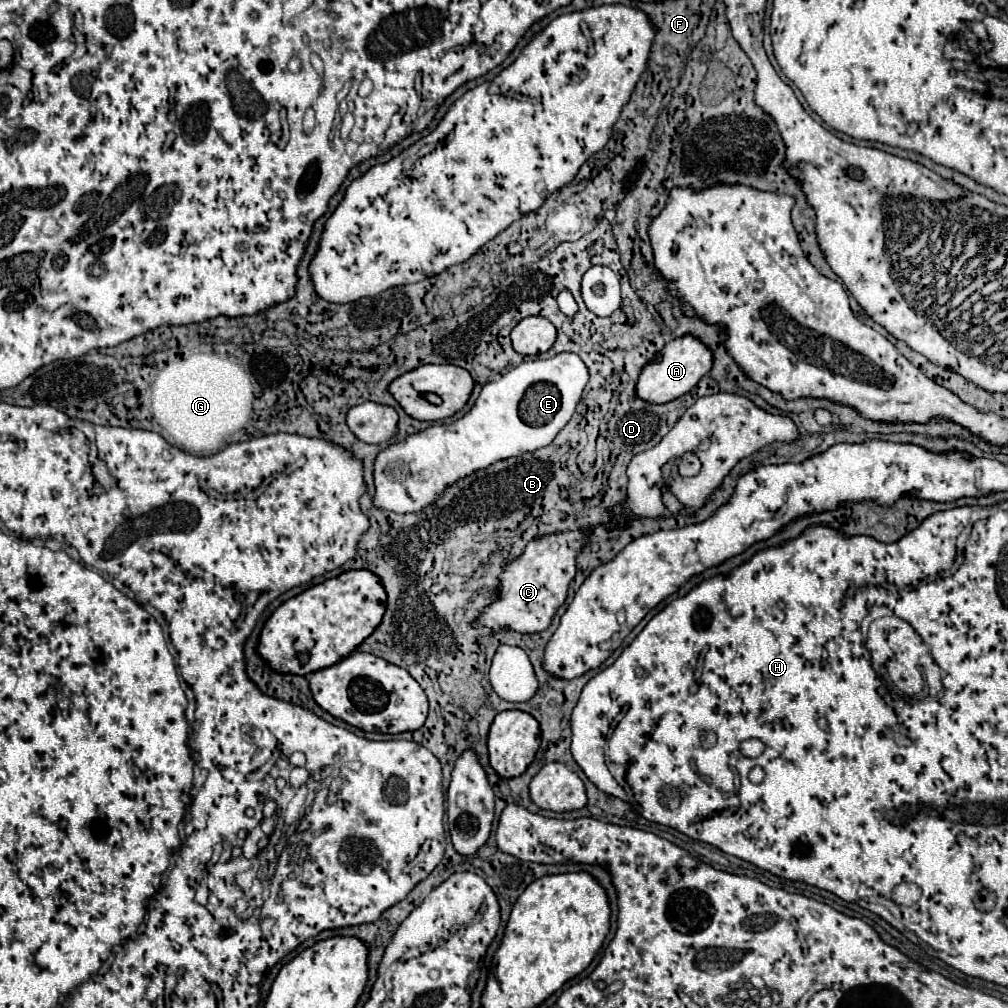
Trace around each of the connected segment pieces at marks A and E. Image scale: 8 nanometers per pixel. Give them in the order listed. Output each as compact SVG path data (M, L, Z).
M683 335L669 341L641 371L637 381L637 397L649 403L667 403L689 393L697 381L713 367L713 351L697 337Z
M559 353L553 359L535 359L521 363L499 379L487 383L475 403L475 407L453 421L451 425L433 425L417 435L409 435L405 441L389 445L377 455L375 461L375 497L373 505L385 511L395 513L415 513L433 505L437 497L459 479L469 477L471 473L493 465L495 461L519 457L527 451L537 451L547 447L557 433L569 423L575 413L577 403L581 401L581 393L589 381L589 371L581 359L571 359L571 353Z

